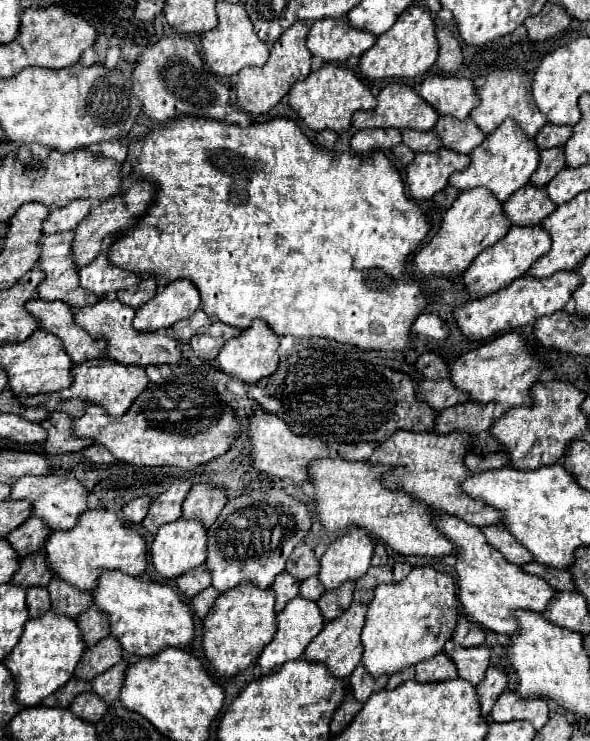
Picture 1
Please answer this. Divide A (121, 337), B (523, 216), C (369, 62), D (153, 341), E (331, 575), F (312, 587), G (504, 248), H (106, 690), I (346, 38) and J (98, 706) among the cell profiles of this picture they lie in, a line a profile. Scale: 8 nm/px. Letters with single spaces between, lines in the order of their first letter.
A D
B
C
E
F
G
H
I
J

